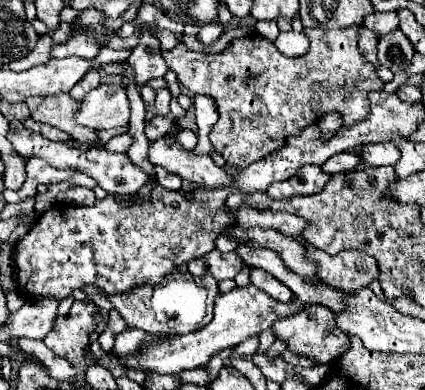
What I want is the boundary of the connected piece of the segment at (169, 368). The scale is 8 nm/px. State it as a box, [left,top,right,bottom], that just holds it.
[111,286,303,374]

